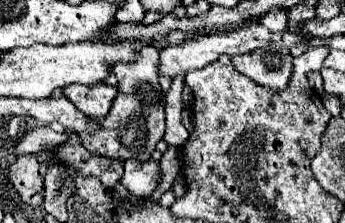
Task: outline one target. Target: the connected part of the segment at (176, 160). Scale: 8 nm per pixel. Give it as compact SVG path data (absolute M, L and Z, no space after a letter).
M169 148L163 158L161 158L161 182L157 186L157 190L151 194L153 202L159 202L159 198L173 186L177 174L181 172L181 154L179 148Z

